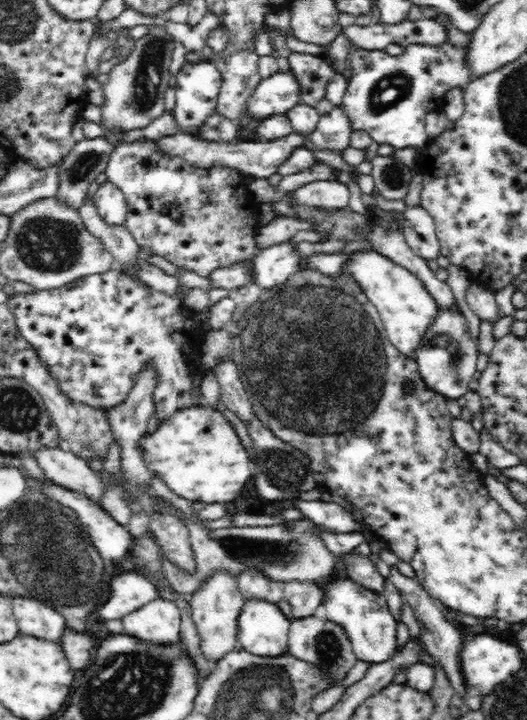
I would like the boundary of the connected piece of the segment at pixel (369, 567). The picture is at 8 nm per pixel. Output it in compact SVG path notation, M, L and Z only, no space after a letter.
M347 555L344 557L348 578L368 590L385 596L386 581L368 557Z

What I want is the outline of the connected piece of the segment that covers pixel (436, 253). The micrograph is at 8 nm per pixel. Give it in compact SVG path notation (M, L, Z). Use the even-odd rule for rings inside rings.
M407 207L403 212L406 243L421 259L434 260L441 256L435 225L428 212L417 207Z

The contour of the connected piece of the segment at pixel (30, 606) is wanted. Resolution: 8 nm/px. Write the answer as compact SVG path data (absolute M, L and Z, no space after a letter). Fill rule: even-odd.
M15 596L13 611L19 630L34 638L58 642L68 632L65 616L36 600Z

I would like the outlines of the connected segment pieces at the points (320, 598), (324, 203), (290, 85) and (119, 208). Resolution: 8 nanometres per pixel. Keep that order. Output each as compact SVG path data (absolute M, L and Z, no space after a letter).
M291 582L282 584L283 599L291 606L295 619L313 615L323 604L325 591L319 585Z
M339 179L316 180L296 189L295 198L300 203L316 207L348 207L350 188L348 188L348 184L339 181Z
M291 70L277 71L268 78L262 79L254 94L247 102L250 116L256 119L270 114L287 113L295 106L303 104L303 85L297 74Z
M106 178L103 184L98 185L94 197L98 211L106 221L124 224L126 216L129 214L129 207L121 188Z

